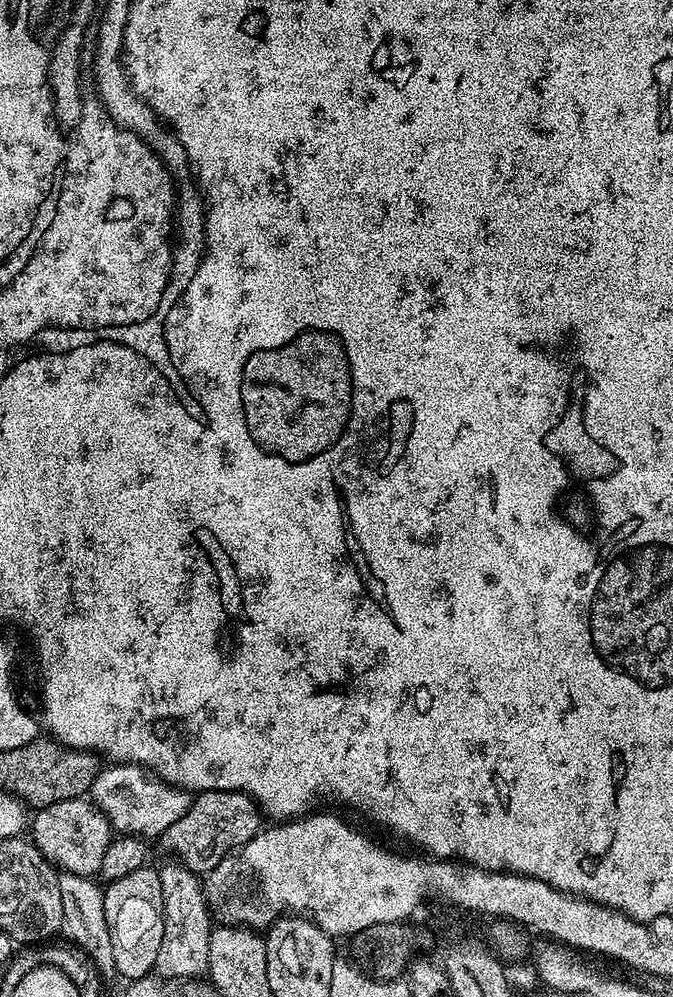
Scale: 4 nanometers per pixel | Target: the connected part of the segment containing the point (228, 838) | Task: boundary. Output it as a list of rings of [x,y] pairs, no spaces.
[[[202,792],[189,803],[186,814],[162,833],[175,859],[194,873],[207,874],[228,852],[241,848],[262,830],[262,813],[245,792]]]

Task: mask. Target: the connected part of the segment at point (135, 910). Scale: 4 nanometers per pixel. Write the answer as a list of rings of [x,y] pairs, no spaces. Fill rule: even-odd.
[[[145,866],[126,874],[126,878],[111,881],[103,889],[106,926],[110,930],[110,943],[114,946],[114,969],[125,976],[125,981],[143,980],[151,975],[156,965],[158,950],[161,949],[164,924],[164,895],[162,894],[161,876],[154,867]]]

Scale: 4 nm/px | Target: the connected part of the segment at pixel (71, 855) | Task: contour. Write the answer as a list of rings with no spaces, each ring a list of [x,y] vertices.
[[[77,798],[75,800],[63,800],[62,802],[54,802],[50,806],[46,806],[45,808],[39,809],[31,817],[30,820],[30,833],[32,832],[32,836],[30,835],[30,842],[37,850],[40,851],[41,854],[48,859],[48,863],[55,866],[61,873],[71,874],[74,876],[86,876],[89,878],[95,877],[97,873],[99,873],[100,867],[102,866],[102,860],[106,858],[106,850],[112,845],[114,839],[114,828],[110,823],[109,817],[105,816],[103,812],[100,811],[99,808],[96,807],[95,803],[89,802],[84,798]]]

